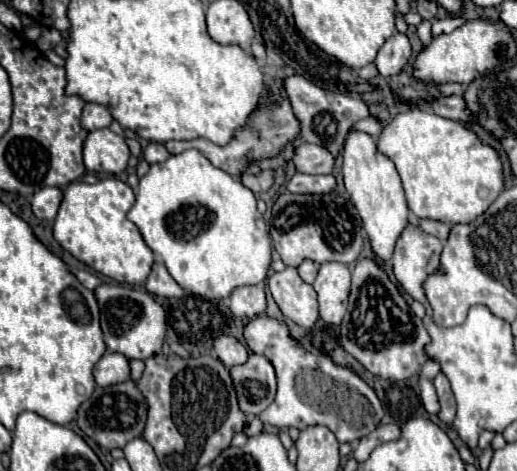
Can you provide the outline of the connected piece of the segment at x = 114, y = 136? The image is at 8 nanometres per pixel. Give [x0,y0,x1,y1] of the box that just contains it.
[83,122,129,174]

